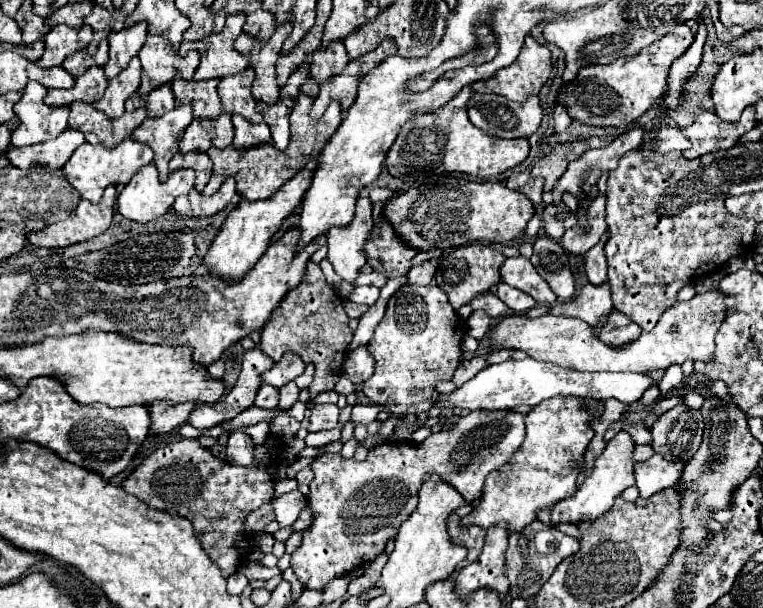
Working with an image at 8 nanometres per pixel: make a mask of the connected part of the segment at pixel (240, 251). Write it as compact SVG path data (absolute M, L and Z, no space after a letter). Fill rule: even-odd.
M302 169L268 199L262 201L240 199L238 207L226 217L220 233L212 241L210 253L204 257L204 263L208 265L210 273L224 275L228 279L240 279L244 273L248 273L248 269L256 265L258 257L262 257L262 253L268 249L270 237L280 229L282 221L294 211L296 205L300 205L304 193L310 187L310 181L312 181L312 171Z

